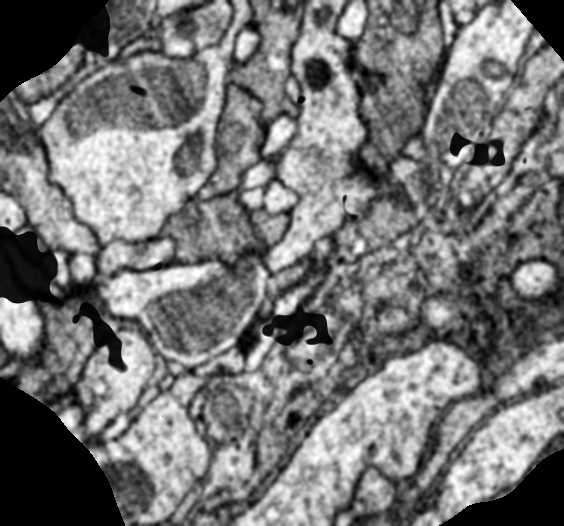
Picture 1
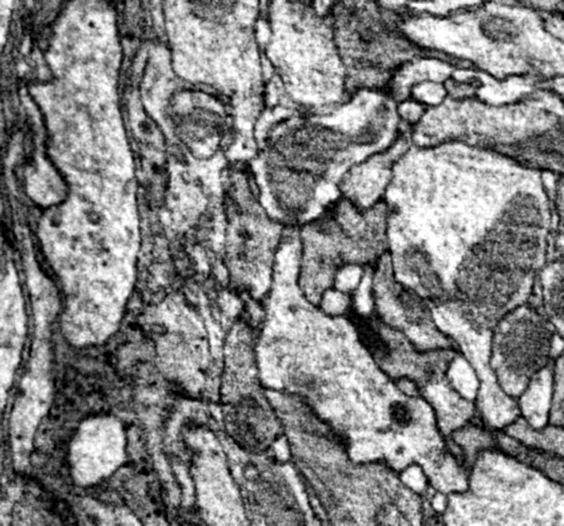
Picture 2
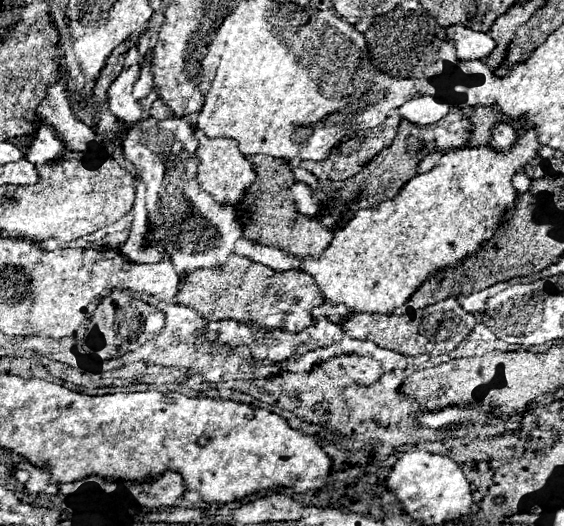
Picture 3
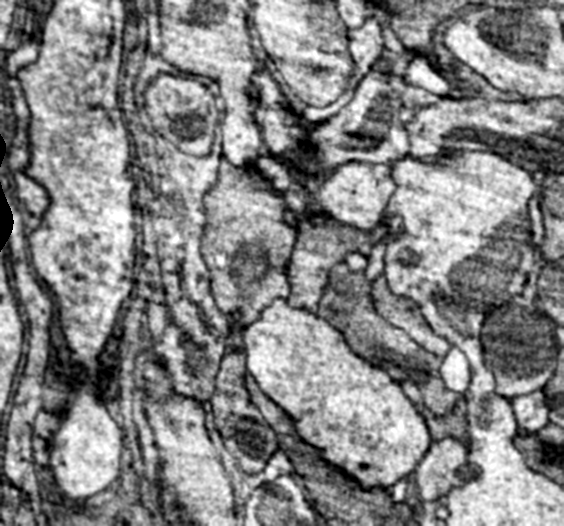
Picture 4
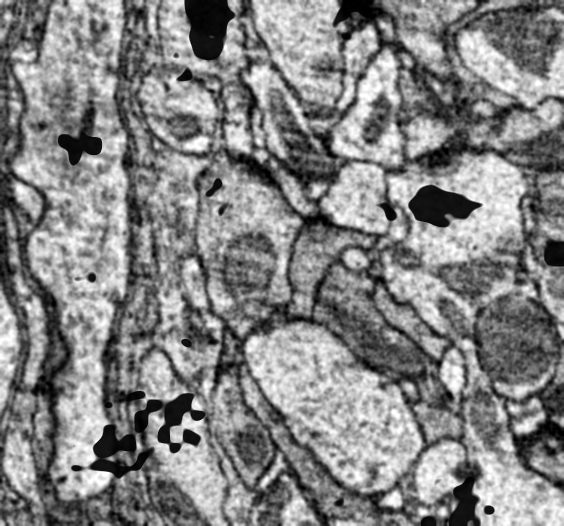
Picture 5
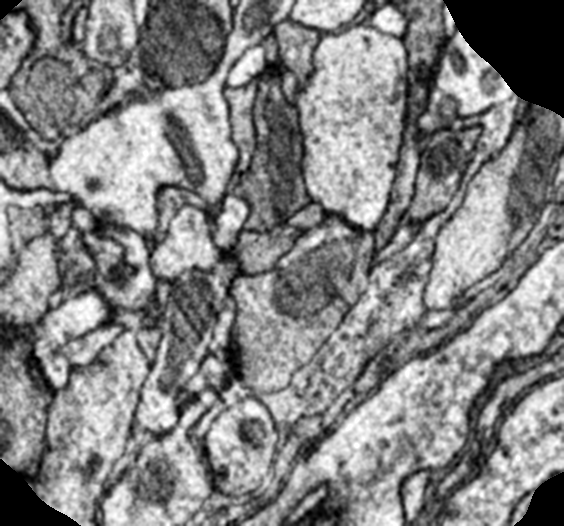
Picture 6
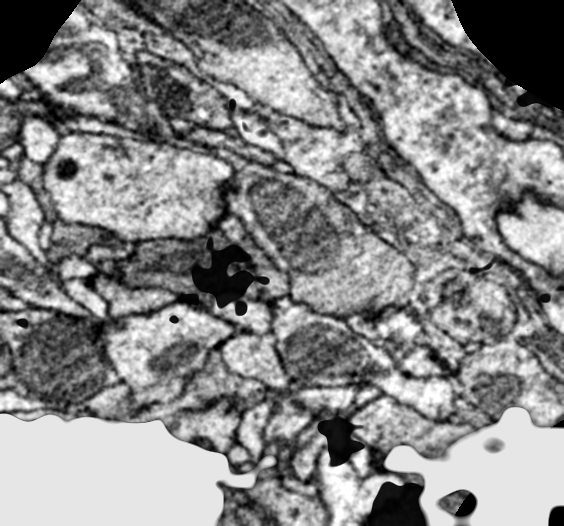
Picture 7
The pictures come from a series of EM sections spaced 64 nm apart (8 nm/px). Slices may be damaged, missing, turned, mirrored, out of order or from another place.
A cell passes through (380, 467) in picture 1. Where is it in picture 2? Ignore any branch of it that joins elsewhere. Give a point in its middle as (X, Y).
(96, 262)

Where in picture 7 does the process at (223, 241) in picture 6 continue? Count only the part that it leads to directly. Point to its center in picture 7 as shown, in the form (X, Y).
(253, 315)

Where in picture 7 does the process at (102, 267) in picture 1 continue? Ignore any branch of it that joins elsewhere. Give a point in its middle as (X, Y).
(249, 355)

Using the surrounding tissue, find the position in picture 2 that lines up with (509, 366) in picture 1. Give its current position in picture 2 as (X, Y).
(55, 367)

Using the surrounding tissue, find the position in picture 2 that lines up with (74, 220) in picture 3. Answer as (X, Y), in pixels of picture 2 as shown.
(285, 51)

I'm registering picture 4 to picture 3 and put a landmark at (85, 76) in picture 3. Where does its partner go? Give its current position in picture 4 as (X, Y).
(428, 34)

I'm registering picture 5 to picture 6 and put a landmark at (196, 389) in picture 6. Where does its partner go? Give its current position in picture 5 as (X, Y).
(248, 114)

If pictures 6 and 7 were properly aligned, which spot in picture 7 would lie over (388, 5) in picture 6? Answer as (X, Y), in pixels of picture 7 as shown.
(25, 154)

